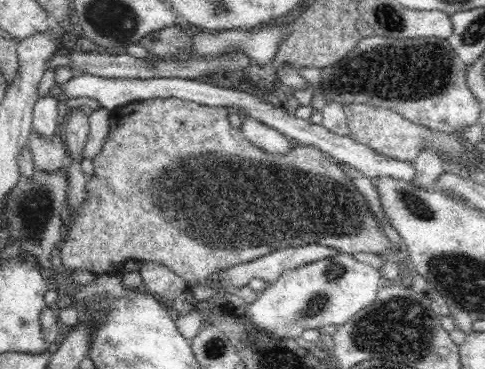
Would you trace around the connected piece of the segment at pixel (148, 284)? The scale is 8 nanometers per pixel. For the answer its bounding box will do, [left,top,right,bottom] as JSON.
[139,262,197,316]

